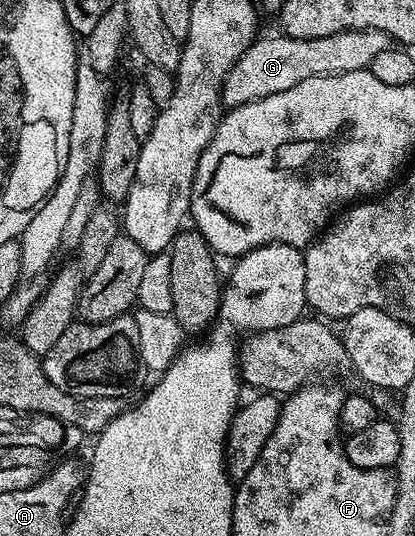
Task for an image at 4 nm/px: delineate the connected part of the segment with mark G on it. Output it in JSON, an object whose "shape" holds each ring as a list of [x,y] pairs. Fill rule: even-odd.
{"shape":[[[349,29],[346,33],[336,33],[319,39],[276,36],[262,36],[254,41],[249,50],[237,60],[235,67],[231,67],[224,85],[221,86],[222,106],[251,103],[255,99],[287,91],[287,87],[295,87],[295,83],[303,83],[303,79],[323,77],[327,73],[368,69],[371,59],[375,59],[379,51],[388,49],[391,45],[388,33],[380,33],[374,29]]]}

